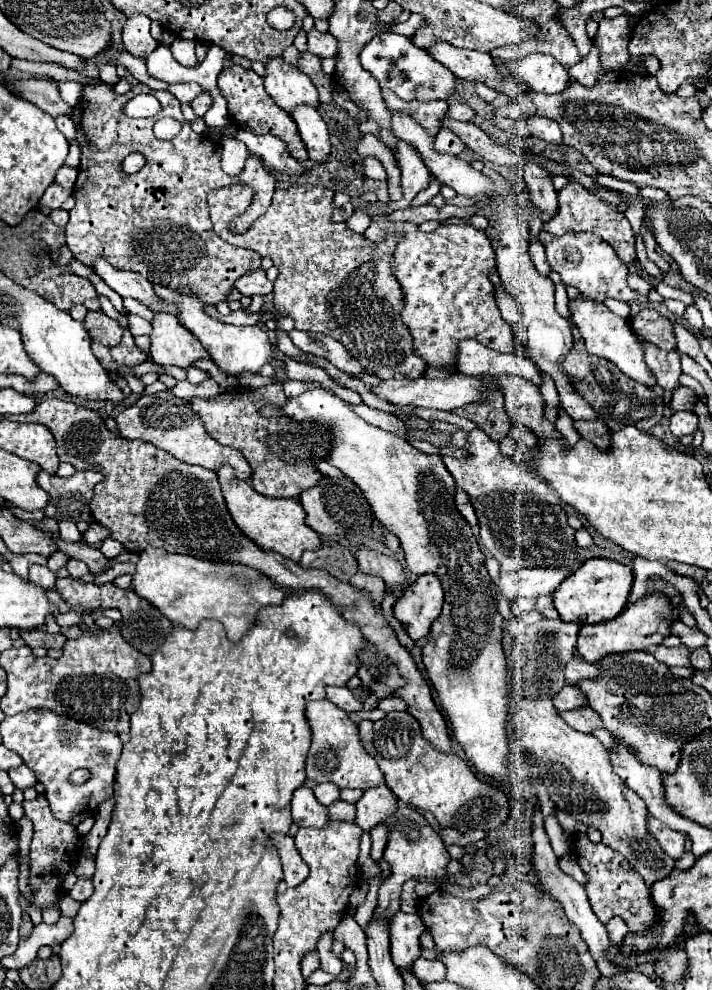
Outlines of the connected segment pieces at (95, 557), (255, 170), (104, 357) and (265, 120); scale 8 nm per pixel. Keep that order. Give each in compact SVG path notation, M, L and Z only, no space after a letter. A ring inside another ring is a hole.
M58 538L56 544L58 544L58 550L60 550L60 552L66 552L70 558L76 558L76 560L86 562L92 574L100 574L100 572L106 572L106 570L112 568L110 560L106 560L106 558L102 556L102 552L100 552L98 548L94 548L94 546L88 546L88 544L82 546L80 542L76 542L76 544L66 544L62 538Z
M108 84L84 86L70 120L76 124L76 140L82 148L80 172L74 186L74 198L76 194L80 198L70 210L70 222L66 224L66 242L76 260L92 268L92 258L108 258L120 270L138 272L152 284L196 294L212 306L236 288L238 278L260 268L260 254L234 248L216 236L206 204L210 190L242 182L254 190L250 206L258 206L258 214L264 214L276 182L260 158L250 154L236 178L226 176L220 168L220 142L210 142L206 134L196 134L184 120L180 102L170 92L154 92L144 84L136 84L124 96L118 96ZM136 94L154 94L162 104L160 114L152 118L128 118L122 108ZM164 116L176 118L182 124L182 132L172 140L158 140L152 132L154 122ZM132 152L144 154L144 168L136 174L118 172L122 160Z
M124 330L120 346L108 348L108 346L102 346L100 342L92 342L92 350L94 350L94 356L102 362L102 366L110 374L118 374L122 366L134 368L148 359L147 354L142 352L138 346L134 346L134 338L128 330Z
M230 66L222 70L218 76L218 88L228 102L228 116L232 124L244 130L252 130L254 134L274 134L286 142L288 152L298 162L308 160L308 150L304 150L304 142L300 142L300 134L296 130L296 124L292 122L292 116L284 112L276 102L272 102L262 86L262 78L254 70L246 70L242 66Z

